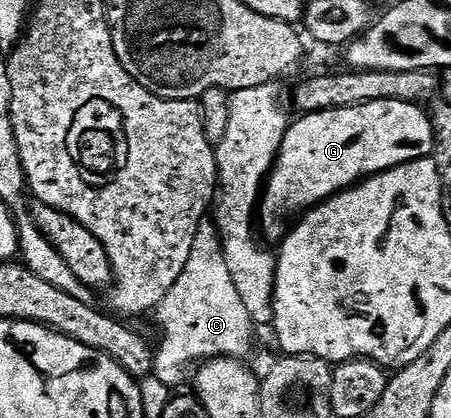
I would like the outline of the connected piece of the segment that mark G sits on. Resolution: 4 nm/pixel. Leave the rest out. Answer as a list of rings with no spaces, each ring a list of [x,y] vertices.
[[[373,100],[366,102],[364,106],[305,114],[296,119],[296,122],[294,119],[287,127],[279,149],[279,157],[276,158],[271,173],[267,176],[261,201],[257,207],[257,222],[261,227],[262,237],[268,243],[282,243],[292,220],[298,219],[312,206],[326,202],[334,194],[339,194],[373,174],[380,174],[382,170],[392,170],[394,166],[418,158],[429,158],[435,153],[435,133],[431,127],[428,111],[422,105],[413,102]]]

